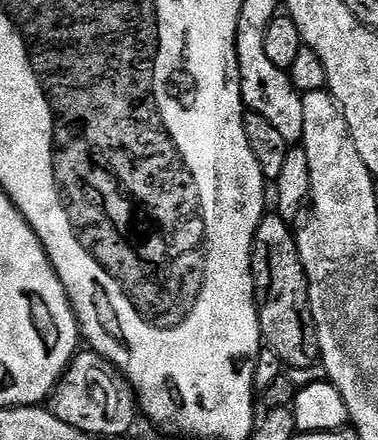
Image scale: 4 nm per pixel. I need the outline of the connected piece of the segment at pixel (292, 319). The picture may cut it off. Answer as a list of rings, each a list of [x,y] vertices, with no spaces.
[[[279,212],[265,213],[254,232],[252,275],[256,285],[256,304],[260,308],[260,337],[263,345],[272,350],[285,367],[310,369],[317,365],[320,362],[320,345],[308,303],[306,272],[293,227]]]

